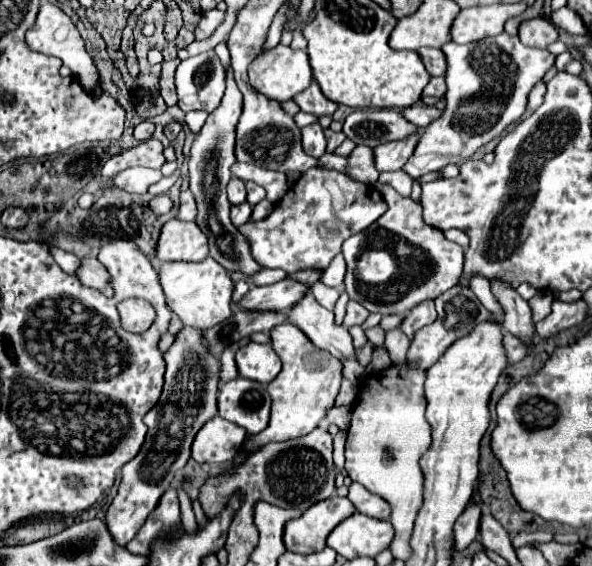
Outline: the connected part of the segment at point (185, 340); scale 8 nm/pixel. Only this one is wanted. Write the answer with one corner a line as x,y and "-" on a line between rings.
181,328
175,334
173,346
163,354
163,360
167,364
165,386
157,406
145,414
145,424
149,428
147,438
139,454
123,466
119,492
105,516
109,532
121,546
125,546
137,534
163,492
171,486
175,474
187,464
195,434
207,420
217,416
219,358
211,352
205,352
205,344
201,344
201,330

